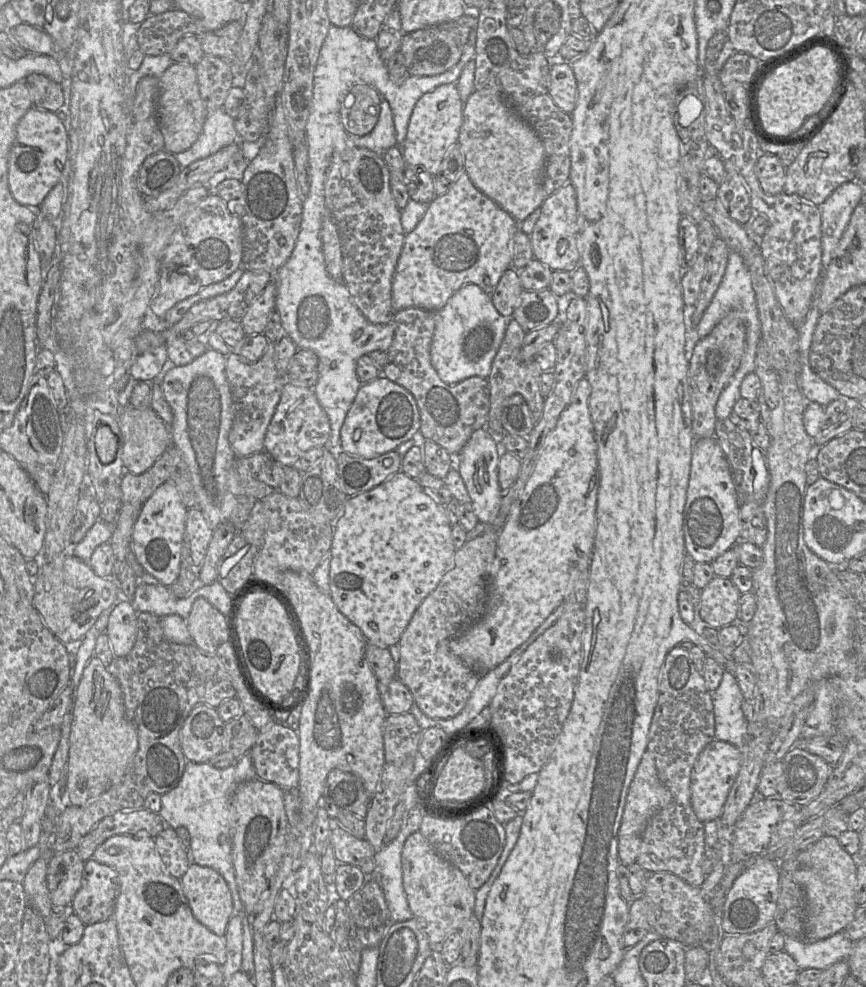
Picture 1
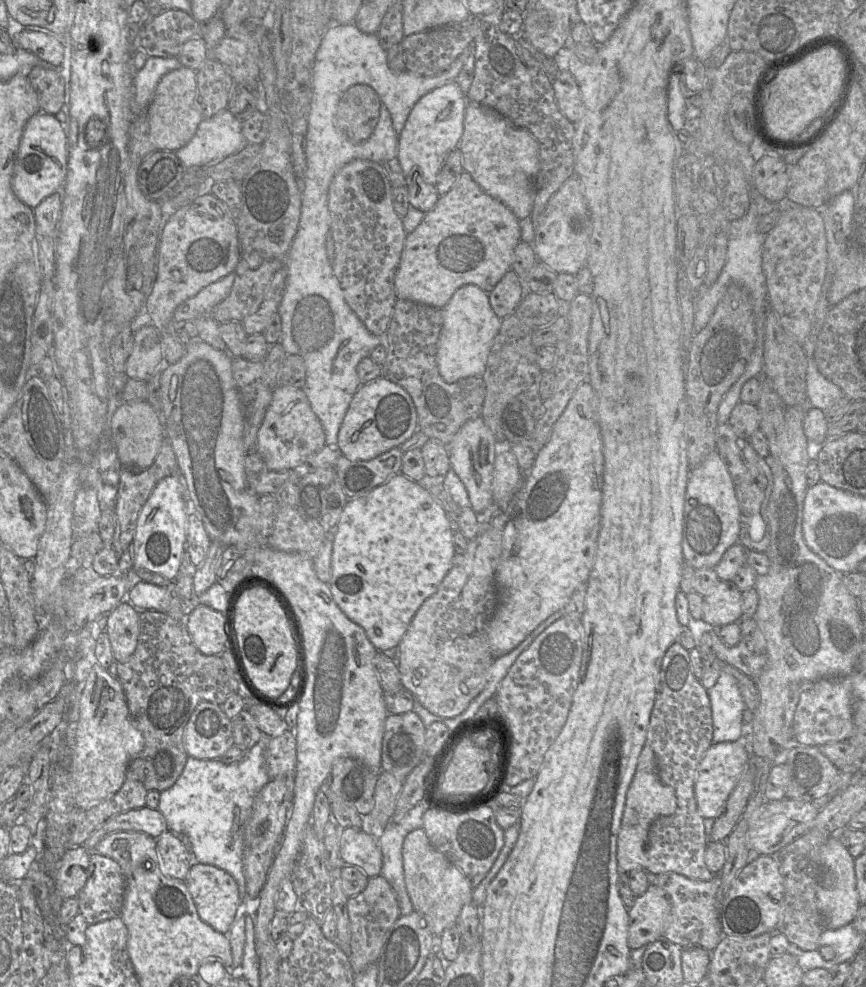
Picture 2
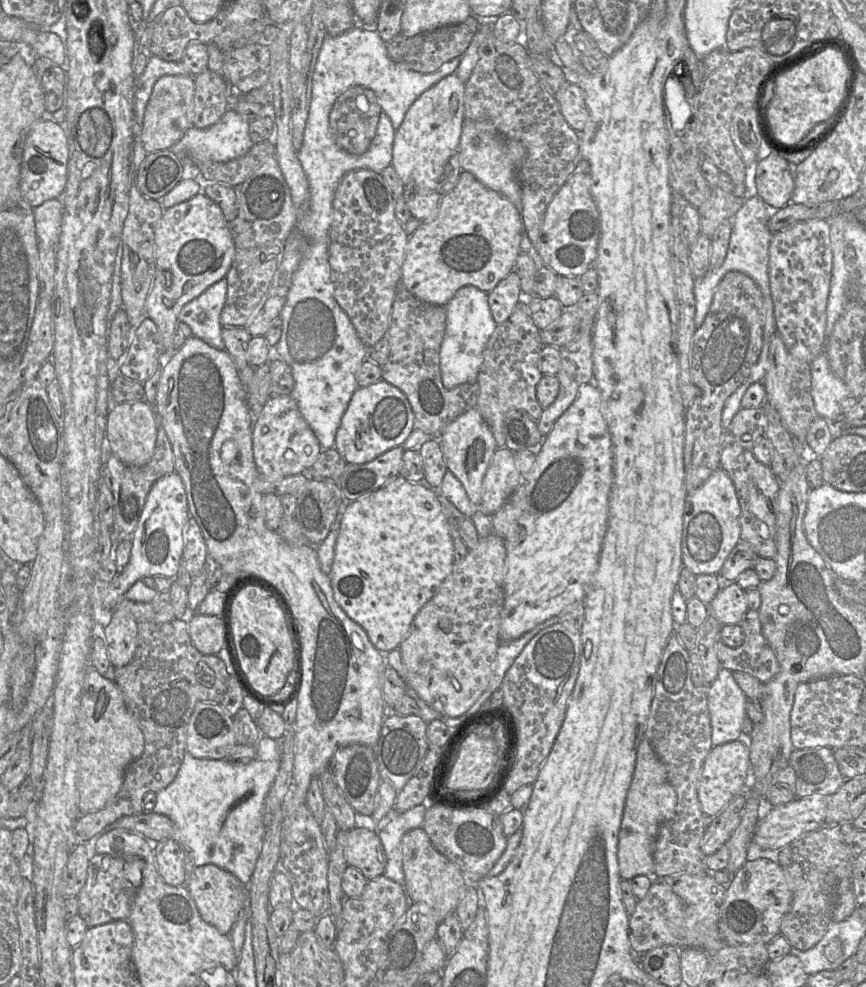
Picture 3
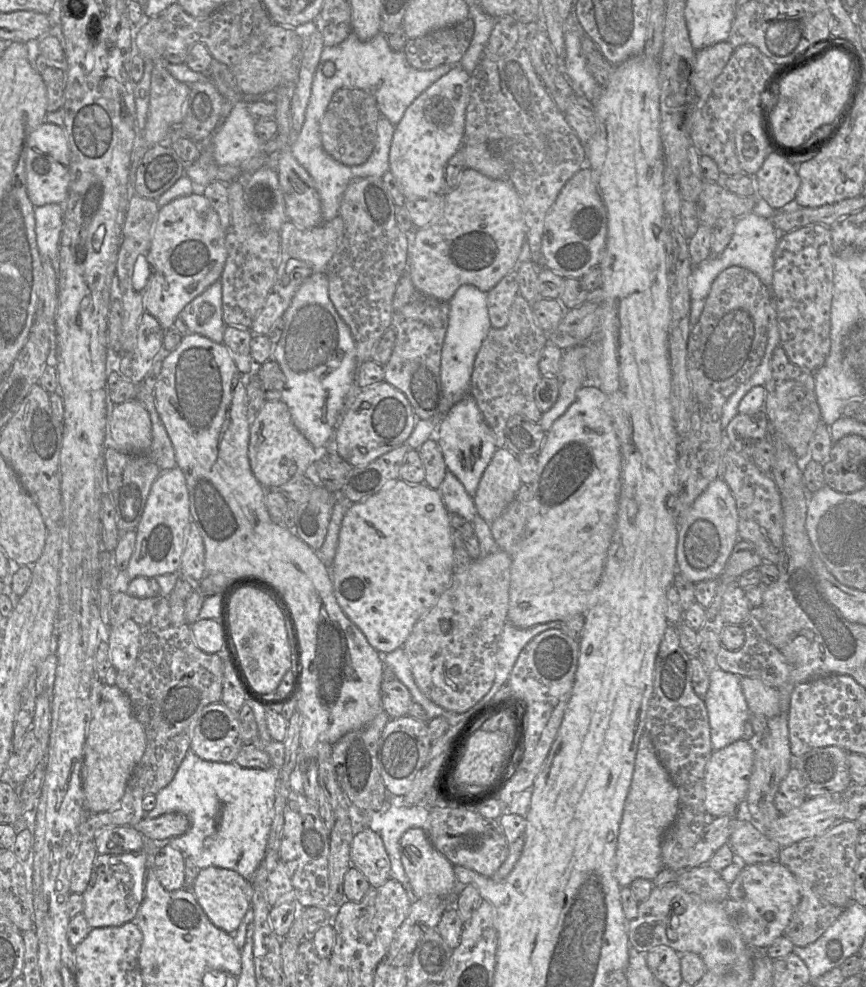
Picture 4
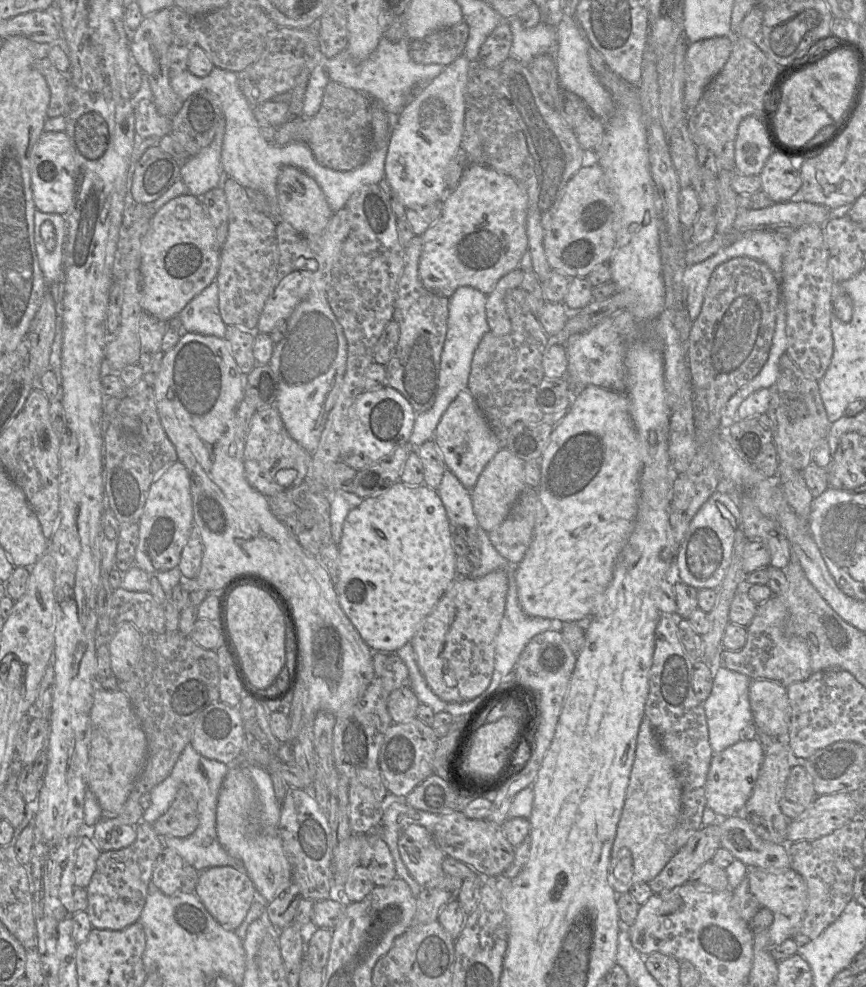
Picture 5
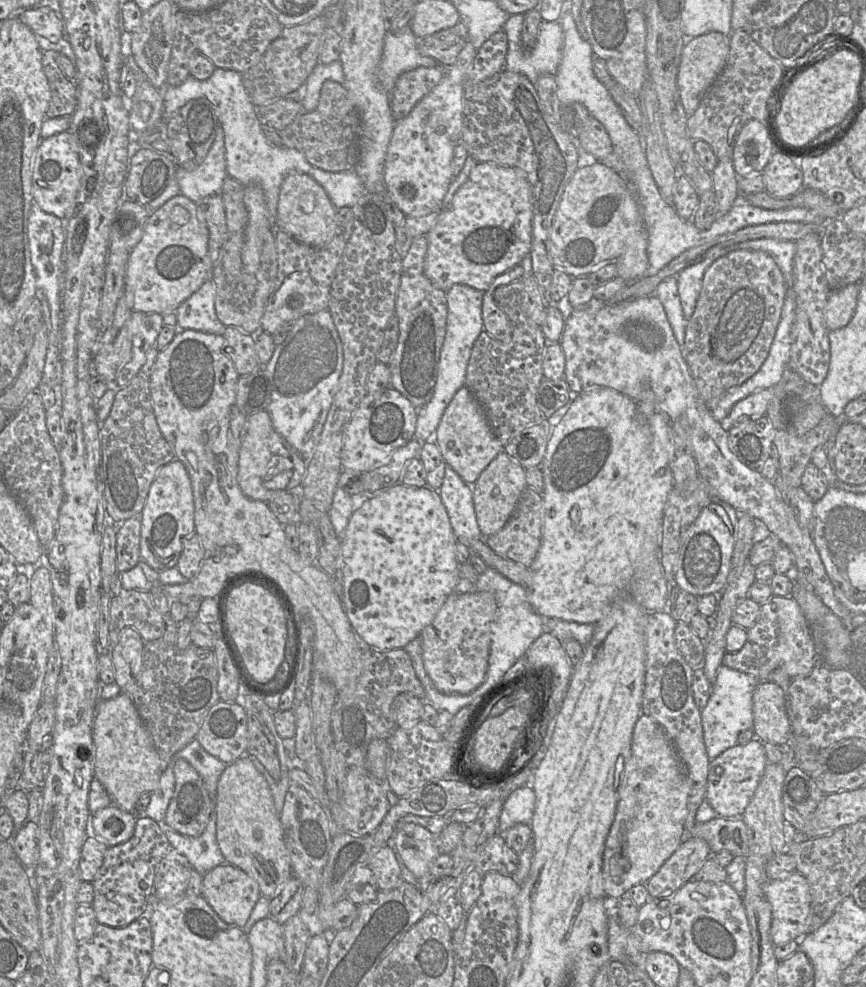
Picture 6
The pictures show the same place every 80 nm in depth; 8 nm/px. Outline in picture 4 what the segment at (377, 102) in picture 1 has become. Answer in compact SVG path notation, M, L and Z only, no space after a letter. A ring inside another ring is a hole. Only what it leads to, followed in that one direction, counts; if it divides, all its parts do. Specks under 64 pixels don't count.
M342 88L337 90L320 120L323 149L344 165L363 164L373 151L380 115L375 98L369 93L361 89Z

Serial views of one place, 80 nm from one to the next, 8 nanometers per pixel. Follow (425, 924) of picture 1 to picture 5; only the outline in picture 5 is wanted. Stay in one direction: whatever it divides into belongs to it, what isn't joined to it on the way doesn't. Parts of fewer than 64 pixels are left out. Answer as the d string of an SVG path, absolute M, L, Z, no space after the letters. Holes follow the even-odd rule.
M414 824L405 827L399 836L398 848L409 874L420 886L425 887L446 875L442 863L447 855L425 827Z

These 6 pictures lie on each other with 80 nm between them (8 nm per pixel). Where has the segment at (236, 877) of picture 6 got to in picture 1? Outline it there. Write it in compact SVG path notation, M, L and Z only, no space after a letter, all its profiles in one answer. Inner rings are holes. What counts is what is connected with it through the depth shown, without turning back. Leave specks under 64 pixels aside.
M191 863L179 878L193 916L223 937L233 914L233 901L224 878L213 868Z

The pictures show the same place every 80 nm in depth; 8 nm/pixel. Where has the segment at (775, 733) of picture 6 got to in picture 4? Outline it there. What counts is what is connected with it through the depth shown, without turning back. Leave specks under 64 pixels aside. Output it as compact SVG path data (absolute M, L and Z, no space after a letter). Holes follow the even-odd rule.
M741 677L741 687L750 714L760 714L769 719L780 713L780 696L777 688L751 677Z

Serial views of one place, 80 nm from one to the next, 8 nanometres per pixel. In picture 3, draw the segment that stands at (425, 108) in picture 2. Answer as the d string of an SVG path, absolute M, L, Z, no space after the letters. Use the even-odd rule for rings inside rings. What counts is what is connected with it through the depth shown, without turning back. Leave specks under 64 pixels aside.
M451 74L424 91L408 109L401 126L395 131L392 162L404 185L415 184L420 188L439 190L445 164L459 151L460 136L465 119L465 83L456 74Z

